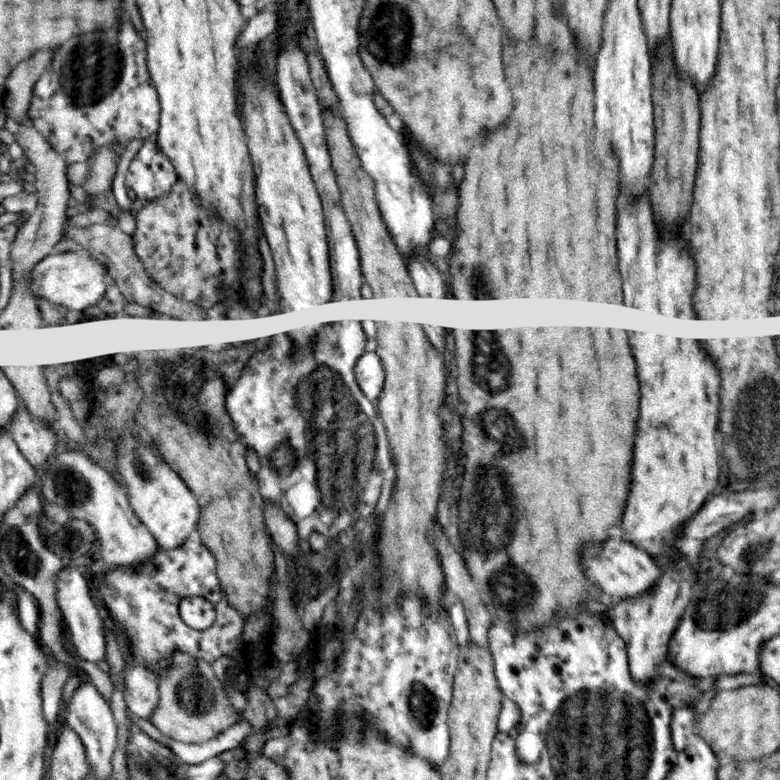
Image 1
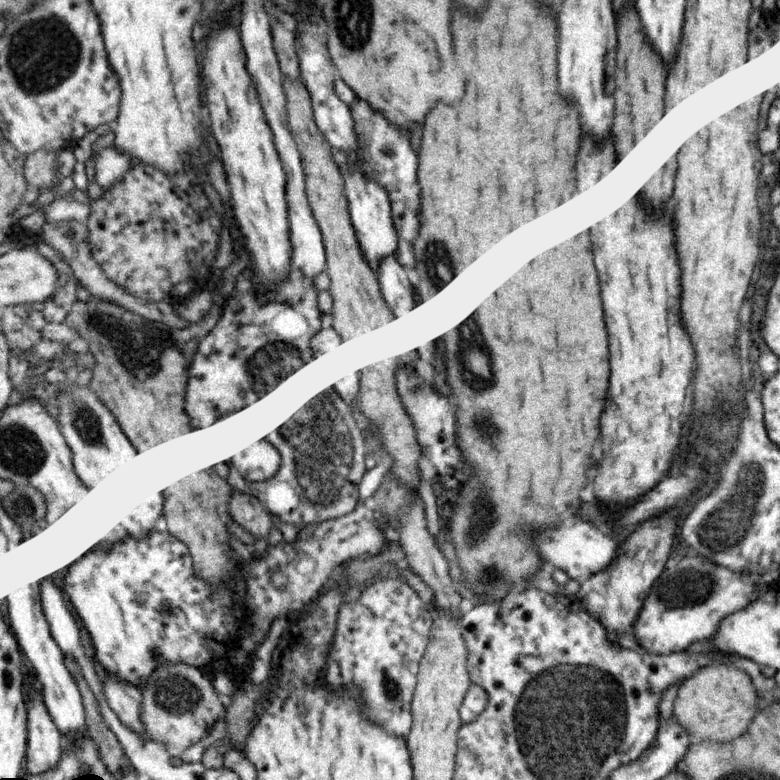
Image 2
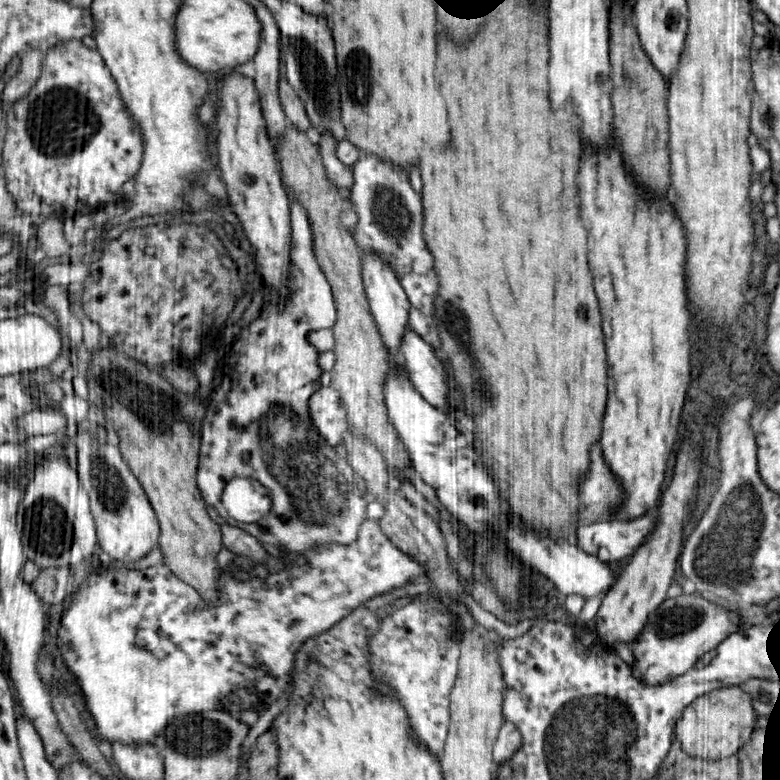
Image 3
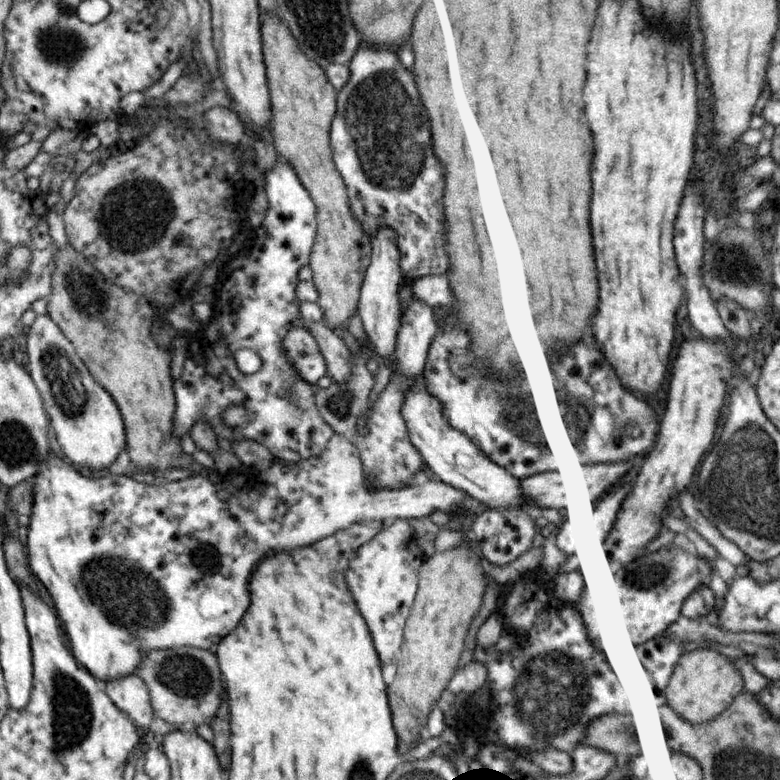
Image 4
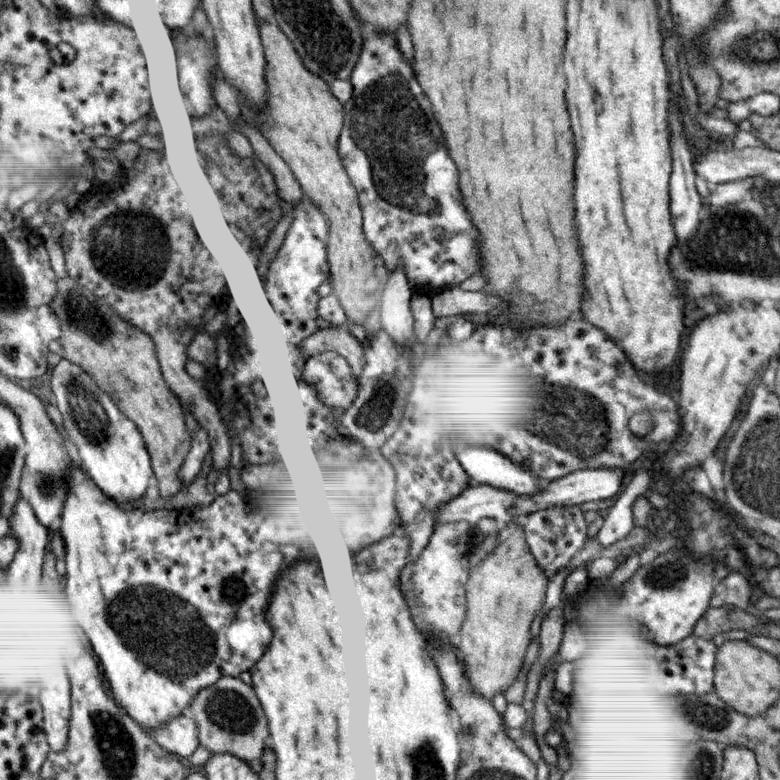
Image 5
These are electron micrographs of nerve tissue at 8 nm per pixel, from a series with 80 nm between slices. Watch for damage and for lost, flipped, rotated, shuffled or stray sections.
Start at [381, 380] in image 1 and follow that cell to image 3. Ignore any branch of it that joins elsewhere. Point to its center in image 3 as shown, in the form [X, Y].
[327, 407]

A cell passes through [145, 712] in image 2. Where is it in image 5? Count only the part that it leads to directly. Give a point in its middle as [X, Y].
[230, 718]

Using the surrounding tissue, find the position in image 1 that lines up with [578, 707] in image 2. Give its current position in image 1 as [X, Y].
[610, 732]

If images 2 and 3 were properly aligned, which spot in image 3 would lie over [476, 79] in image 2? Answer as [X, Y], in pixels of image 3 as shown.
[468, 134]

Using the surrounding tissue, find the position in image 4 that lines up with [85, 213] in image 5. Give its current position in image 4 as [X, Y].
[94, 171]

